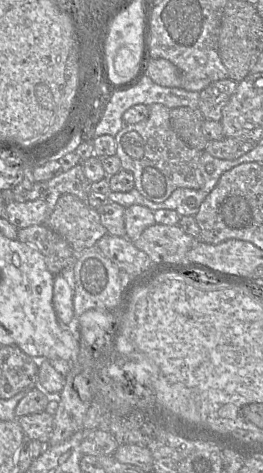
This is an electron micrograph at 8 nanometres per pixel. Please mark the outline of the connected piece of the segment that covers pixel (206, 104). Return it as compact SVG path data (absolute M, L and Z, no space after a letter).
M227 78L210 83L200 91L198 109L205 119L220 121L222 109L234 93L238 82Z

